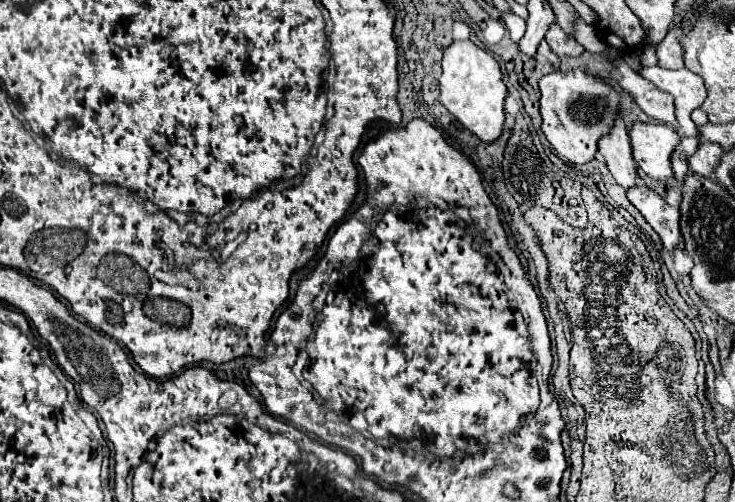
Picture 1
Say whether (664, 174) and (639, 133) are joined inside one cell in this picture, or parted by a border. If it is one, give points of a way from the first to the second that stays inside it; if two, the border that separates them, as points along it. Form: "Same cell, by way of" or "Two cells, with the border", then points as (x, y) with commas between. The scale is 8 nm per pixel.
Same cell, by way of (650, 153)

